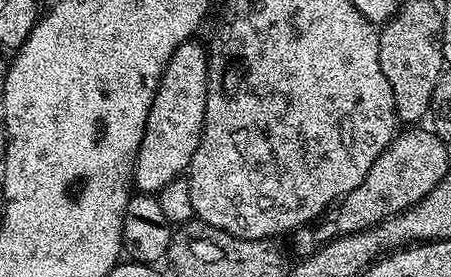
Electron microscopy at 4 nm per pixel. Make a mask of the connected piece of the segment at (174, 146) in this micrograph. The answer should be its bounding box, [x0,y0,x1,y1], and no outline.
[133,41,208,193]

